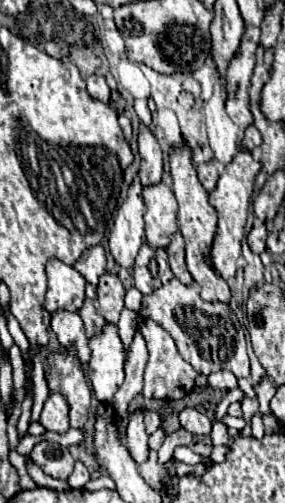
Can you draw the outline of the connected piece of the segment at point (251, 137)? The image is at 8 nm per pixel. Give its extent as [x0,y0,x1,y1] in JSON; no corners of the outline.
[243,126,261,150]

